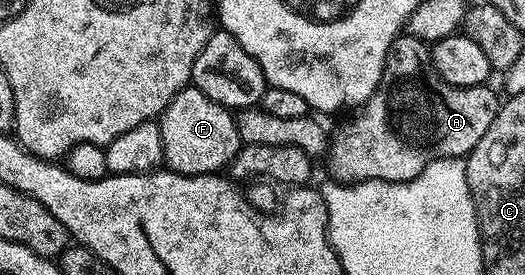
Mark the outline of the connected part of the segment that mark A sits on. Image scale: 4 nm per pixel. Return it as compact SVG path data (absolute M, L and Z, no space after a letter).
M404 32L393 40L385 56L385 89L380 88L369 101L358 107L357 113L329 138L325 155L327 170L336 182L412 182L424 168L438 158L466 159L471 149L485 136L493 116L501 105L490 85L451 86L436 72L431 62L431 46L417 36Z

